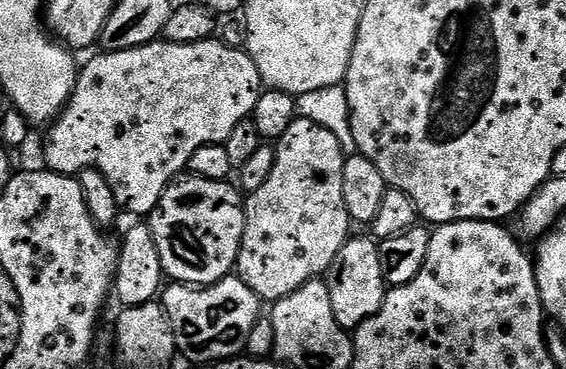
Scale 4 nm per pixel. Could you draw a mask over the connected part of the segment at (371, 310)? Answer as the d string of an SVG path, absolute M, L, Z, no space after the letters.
M349 236L348 242L338 251L334 263L326 274L330 303L334 306L334 319L344 329L355 331L358 326L370 319L382 307L386 282L382 275L382 262L378 259L379 244L371 236Z

